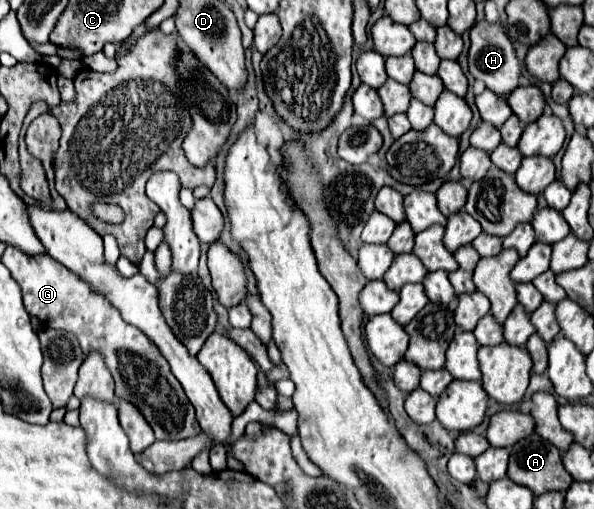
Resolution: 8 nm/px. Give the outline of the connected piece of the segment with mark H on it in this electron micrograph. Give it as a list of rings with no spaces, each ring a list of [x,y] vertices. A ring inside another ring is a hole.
[[[481,20],[471,28],[471,48],[469,48],[469,72],[473,78],[483,80],[485,86],[497,96],[509,96],[519,86],[521,64],[517,60],[513,42],[507,38],[501,22]]]

